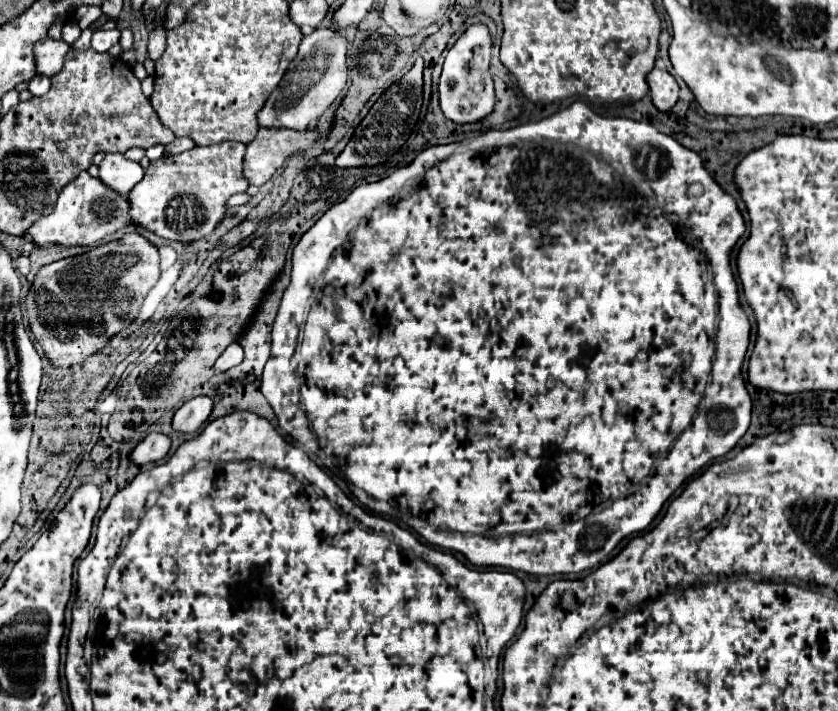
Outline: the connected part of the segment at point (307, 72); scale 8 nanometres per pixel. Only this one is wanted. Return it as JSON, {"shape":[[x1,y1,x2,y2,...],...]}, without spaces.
{"shape":[[318,27,312,35,304,37,296,59,286,69,280,85,270,93,264,107,258,111,260,127,282,127,304,131,312,127,328,105,340,95,348,79,346,69,346,39,332,33,330,27]]}

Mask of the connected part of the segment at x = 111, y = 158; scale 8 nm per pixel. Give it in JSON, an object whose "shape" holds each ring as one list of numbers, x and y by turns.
{"shape":[[108,153,100,163,100,179,120,195,128,195,132,187,142,179,144,169,138,161,126,159,122,153]]}

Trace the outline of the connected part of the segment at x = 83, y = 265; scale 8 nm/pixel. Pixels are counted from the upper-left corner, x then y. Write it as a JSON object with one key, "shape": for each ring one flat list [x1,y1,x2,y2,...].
{"shape":[[142,235,100,245,78,257,42,267,26,295,30,331,52,367,84,363,136,319,146,293,160,277,158,249]]}

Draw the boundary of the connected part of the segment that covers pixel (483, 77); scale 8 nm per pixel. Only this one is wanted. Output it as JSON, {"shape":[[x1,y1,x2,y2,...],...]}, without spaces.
{"shape":[[484,23,470,25,448,51,440,75,440,107,444,115,454,123,474,123,492,113,494,83,490,75,490,53,492,53,492,39]]}

